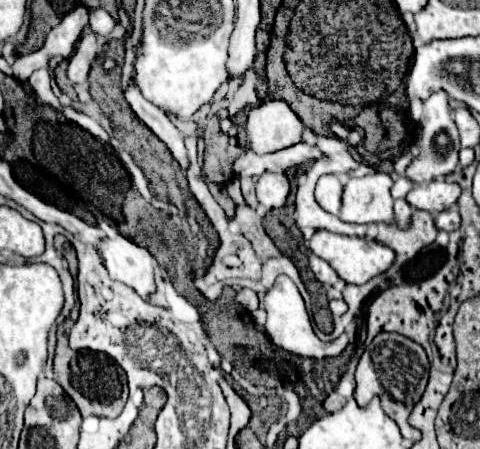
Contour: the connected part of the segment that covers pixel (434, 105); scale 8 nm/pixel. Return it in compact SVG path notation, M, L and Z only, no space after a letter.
M438 91L424 101L424 113L418 127L418 155L406 167L404 175L416 185L430 183L436 177L446 177L458 165L458 149L460 149L460 139L458 139L458 129L450 117L448 95L444 91Z

